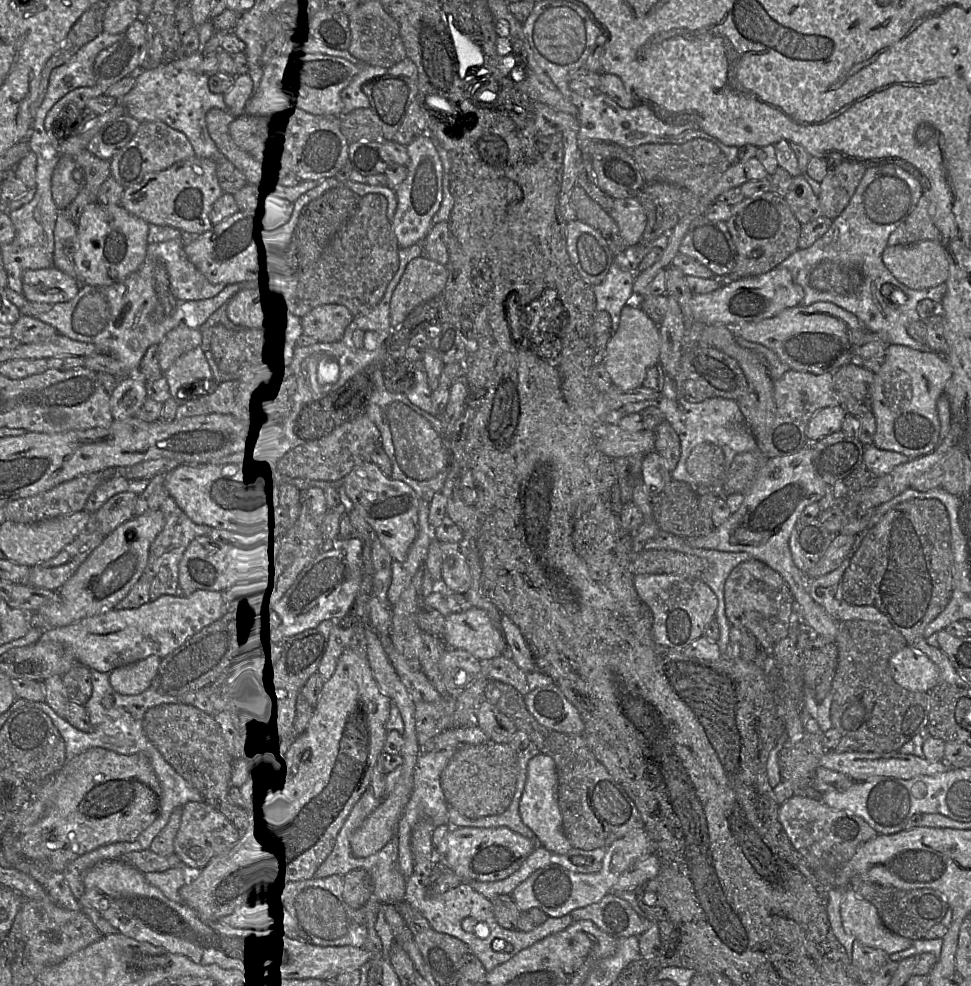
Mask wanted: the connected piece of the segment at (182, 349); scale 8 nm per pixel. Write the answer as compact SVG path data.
M179 324L169 331L158 344L158 363L165 372L173 362L188 350L200 346L202 335L199 328Z

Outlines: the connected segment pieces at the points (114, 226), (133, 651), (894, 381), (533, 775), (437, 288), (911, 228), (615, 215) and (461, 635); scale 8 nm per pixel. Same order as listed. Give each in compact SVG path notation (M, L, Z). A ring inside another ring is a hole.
M87 204L79 218L73 261L80 281L88 285L109 286L134 273L145 259L148 223L121 205Z
M197 590L190 595L162 595L135 609L110 609L67 626L41 629L44 631L39 640L60 642L73 652L77 665L110 673L150 655L164 658L226 612L227 604L219 591Z
M898 344L888 345L884 358L884 364L874 374L872 385L872 413L876 420L873 444L879 449L898 452L909 458L927 455L940 443L937 400L951 378L950 364L942 354L918 351Z
M539 753L528 763L527 780L520 799L519 813L540 845L556 854L565 854L572 845L563 831L562 815L558 803L558 775L552 757Z
M425 256L411 260L392 295L390 313L393 330L422 302L440 295L447 282L447 269Z
M922 195L907 219L891 233L888 246L911 245L921 241L940 241L940 232L929 215L929 205Z
M637 196L614 199L607 212L616 222L626 247L640 242L646 225L646 215Z
M468 607L446 616L443 641L448 649L465 650L479 661L506 653L501 630L478 608Z

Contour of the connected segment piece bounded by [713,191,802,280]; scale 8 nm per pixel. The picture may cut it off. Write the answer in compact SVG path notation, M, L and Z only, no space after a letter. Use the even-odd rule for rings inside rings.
M773 192L744 198L731 207L731 216L725 222L735 244L736 264L731 273L714 276L715 279L742 279L769 272L798 250L801 225L783 197Z

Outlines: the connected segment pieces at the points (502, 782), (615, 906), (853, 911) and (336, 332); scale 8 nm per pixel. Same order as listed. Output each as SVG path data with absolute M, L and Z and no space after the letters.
M489 741L456 750L441 773L440 784L447 806L470 819L502 814L513 799L518 774L517 752L508 744Z
M607 893L600 901L573 910L574 921L590 920L603 932L614 937L639 936L651 926L648 917L640 916L624 899Z
M850 886L846 888L841 902L840 915L847 934L866 946L884 951L887 955L907 949L914 941L887 929L876 907L859 897Z
M320 305L301 318L302 333L317 340L317 343L334 343L342 339L347 327L352 323L354 315L343 305Z

